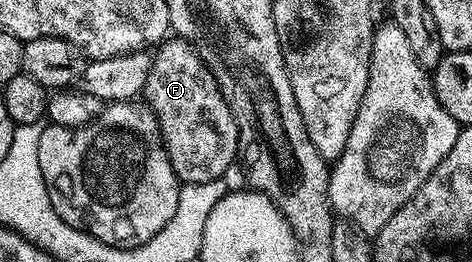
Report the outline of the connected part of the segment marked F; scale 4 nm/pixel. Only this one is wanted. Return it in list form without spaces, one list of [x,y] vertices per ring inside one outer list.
[[[165,39],[152,53],[152,70],[144,84],[142,94],[152,114],[156,116],[156,123],[160,128],[160,138],[168,152],[170,163],[176,172],[176,178],[181,183],[193,185],[194,183],[210,183],[214,179],[224,177],[232,161],[237,160],[240,148],[240,128],[236,126],[234,115],[214,79],[195,49],[183,39]]]

